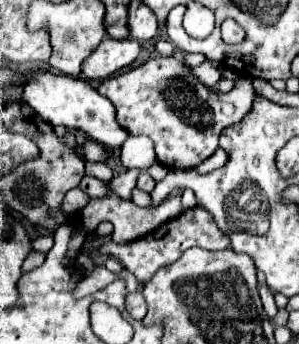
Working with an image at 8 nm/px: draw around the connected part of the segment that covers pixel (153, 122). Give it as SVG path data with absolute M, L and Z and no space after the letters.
M158 57L118 77L108 77L98 85L98 91L116 107L118 125L130 135L148 135L158 161L174 171L194 169L218 149L222 129L238 123L250 111L256 95L252 81L252 77L239 77L230 93L219 93L192 77L176 57Z

